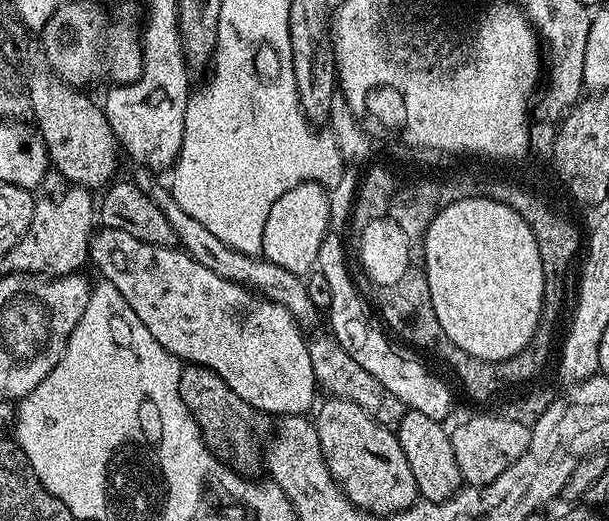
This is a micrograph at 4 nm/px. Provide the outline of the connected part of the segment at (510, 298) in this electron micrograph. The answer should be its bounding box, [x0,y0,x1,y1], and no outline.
[426,196,544,355]

